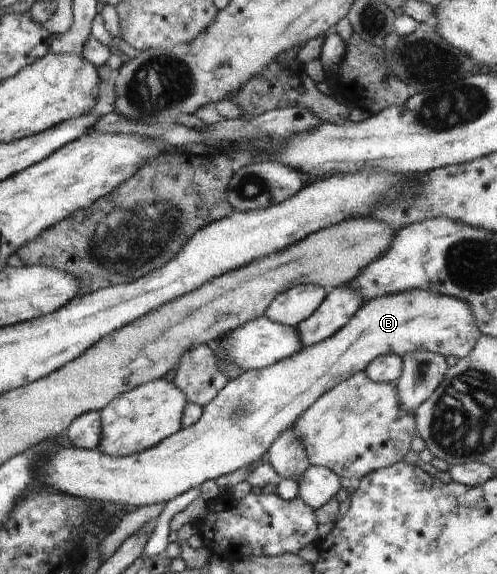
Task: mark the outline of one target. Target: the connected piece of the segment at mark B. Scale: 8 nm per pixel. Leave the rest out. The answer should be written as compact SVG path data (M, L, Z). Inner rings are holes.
M409 289L363 302L361 309L334 336L305 348L276 364L244 371L231 378L230 382L202 408L202 416L191 427L181 428L176 434L165 438L159 445L144 452L127 457L111 457L97 450L78 447L57 446L52 457L45 462L43 482L58 493L81 497L89 501L106 501L144 507L146 505L168 503L179 495L208 480L236 472L244 467L258 464L266 458L266 453L290 427L324 394L338 383L348 380L379 356L393 354L403 357L417 350L430 351L443 357L455 356L457 359L468 356L481 337L470 307L460 299L432 293L424 289Z

